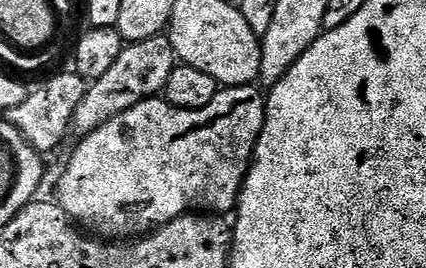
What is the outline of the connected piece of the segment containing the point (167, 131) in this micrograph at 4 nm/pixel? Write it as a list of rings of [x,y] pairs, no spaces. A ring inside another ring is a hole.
[[[253,85],[226,87],[218,90],[211,105],[194,111],[172,107],[164,98],[154,97],[111,117],[78,142],[81,144],[74,149],[57,183],[55,201],[74,224],[105,241],[144,236],[181,215],[232,212],[265,124],[266,96],[257,89]]]

